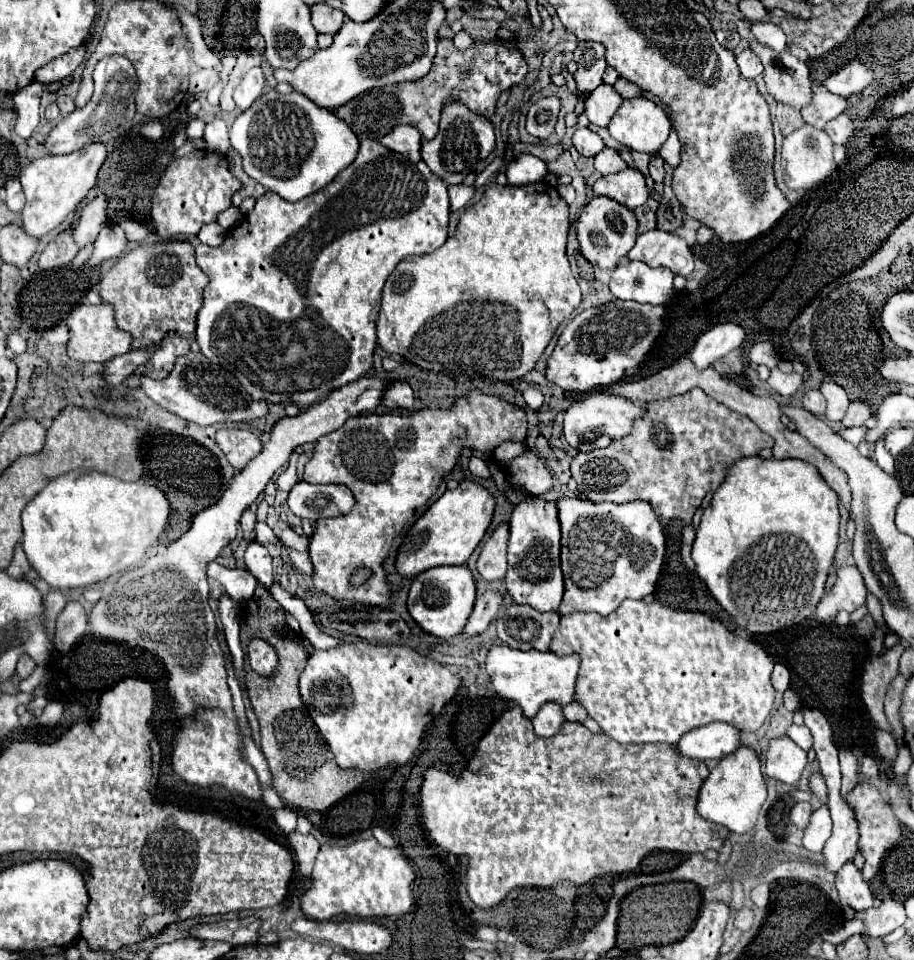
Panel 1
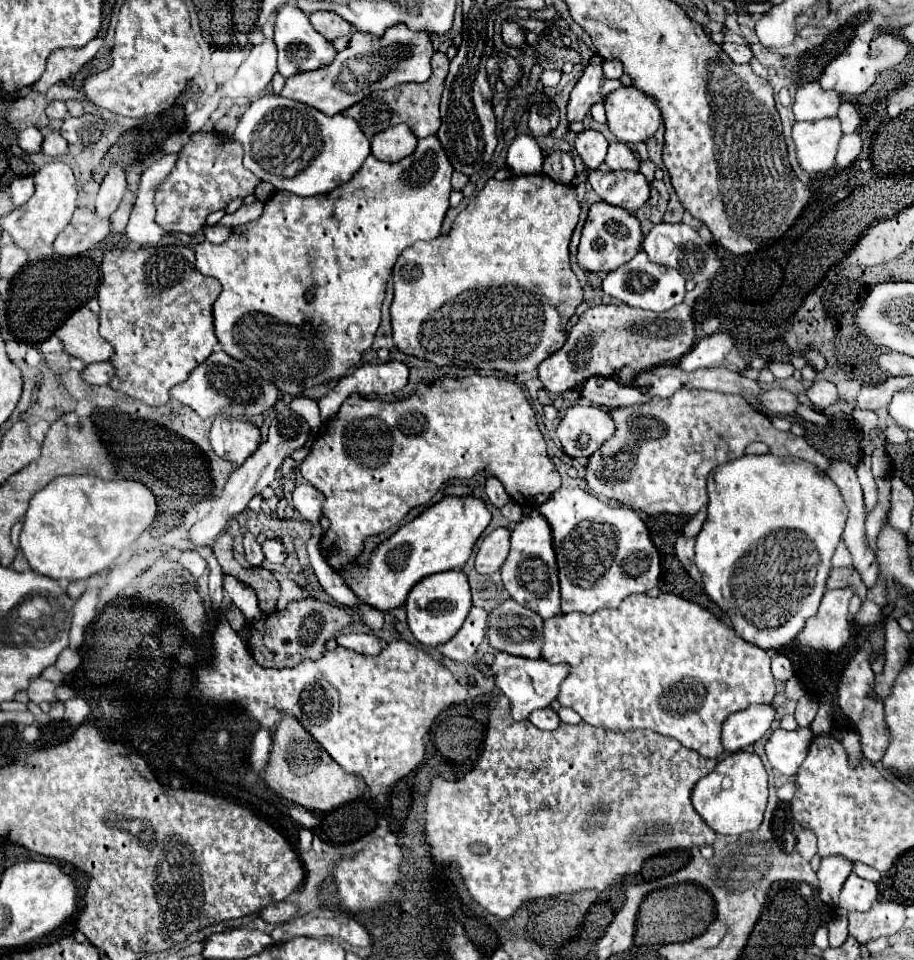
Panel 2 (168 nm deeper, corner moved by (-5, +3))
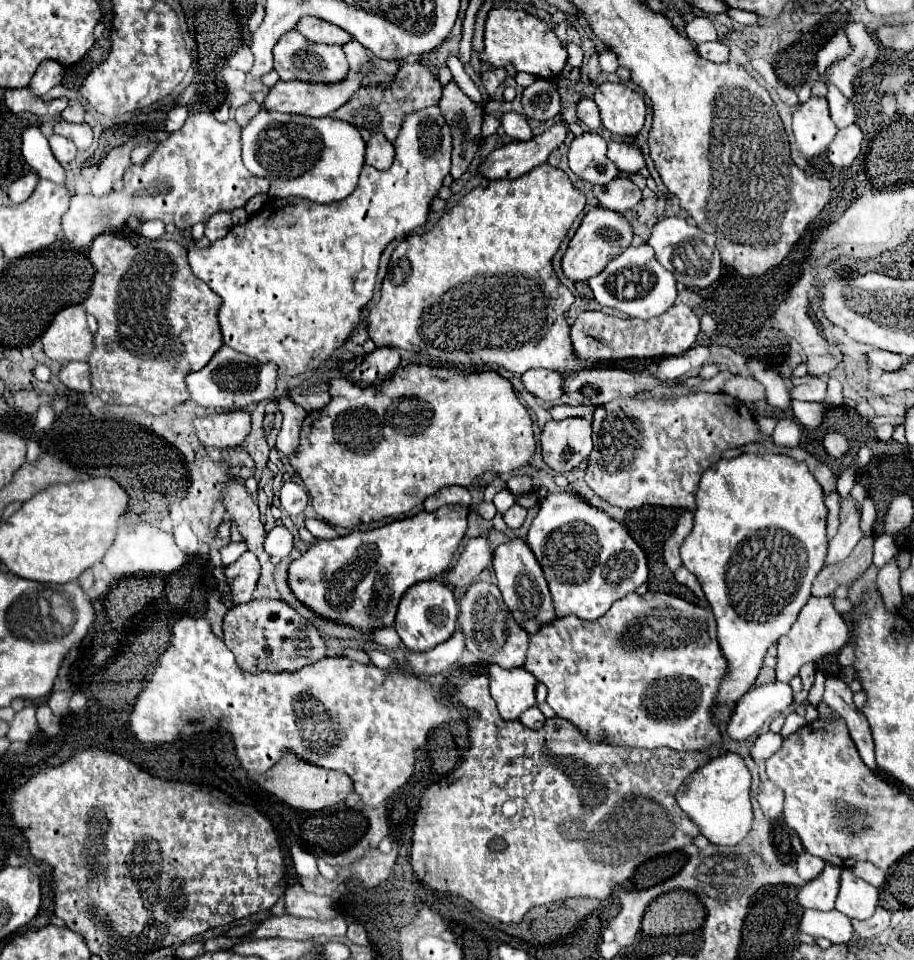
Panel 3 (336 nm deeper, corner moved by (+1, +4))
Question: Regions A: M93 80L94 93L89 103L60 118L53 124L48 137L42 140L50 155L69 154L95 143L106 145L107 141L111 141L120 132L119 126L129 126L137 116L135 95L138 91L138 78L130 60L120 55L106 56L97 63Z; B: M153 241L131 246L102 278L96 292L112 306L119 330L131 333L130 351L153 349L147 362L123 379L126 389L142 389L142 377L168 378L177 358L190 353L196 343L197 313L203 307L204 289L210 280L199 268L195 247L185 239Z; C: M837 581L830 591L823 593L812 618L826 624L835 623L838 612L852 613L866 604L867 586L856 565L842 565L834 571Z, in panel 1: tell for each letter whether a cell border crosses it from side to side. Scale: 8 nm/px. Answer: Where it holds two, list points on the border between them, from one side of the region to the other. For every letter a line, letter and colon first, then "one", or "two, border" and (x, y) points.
A: one
B: one
C: one

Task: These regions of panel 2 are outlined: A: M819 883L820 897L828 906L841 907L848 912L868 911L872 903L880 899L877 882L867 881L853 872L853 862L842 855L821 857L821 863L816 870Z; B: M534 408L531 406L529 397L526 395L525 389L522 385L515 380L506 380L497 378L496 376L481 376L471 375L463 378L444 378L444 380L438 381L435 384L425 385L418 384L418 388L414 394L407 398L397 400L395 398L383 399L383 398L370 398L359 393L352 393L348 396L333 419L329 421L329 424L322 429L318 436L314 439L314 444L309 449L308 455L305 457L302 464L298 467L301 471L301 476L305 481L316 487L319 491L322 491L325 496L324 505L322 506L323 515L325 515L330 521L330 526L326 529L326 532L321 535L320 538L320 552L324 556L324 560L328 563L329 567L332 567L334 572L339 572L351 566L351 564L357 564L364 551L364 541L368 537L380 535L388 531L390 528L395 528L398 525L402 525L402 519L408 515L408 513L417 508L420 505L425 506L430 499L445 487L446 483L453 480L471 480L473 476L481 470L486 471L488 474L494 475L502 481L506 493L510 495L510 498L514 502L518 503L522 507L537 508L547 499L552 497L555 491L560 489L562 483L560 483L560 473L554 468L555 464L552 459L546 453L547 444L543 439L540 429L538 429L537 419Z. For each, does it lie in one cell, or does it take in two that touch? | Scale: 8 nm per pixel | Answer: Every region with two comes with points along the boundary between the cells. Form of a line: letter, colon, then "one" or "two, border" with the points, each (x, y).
A: two, border (853, 872), (842, 883), (838, 893), (838, 906)
B: one

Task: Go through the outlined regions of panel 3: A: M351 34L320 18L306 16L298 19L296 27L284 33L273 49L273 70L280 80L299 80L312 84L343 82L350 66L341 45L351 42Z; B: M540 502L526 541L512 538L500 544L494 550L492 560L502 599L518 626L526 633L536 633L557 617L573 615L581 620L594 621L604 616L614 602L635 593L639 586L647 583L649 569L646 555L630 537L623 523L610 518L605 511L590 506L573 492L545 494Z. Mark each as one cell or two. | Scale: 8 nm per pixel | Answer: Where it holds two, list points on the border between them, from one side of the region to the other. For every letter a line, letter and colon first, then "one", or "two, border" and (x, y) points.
A: two, border (294, 29), (297, 29), (311, 41), (340, 45)
B: two, border (526, 540), (549, 589), (556, 617)

